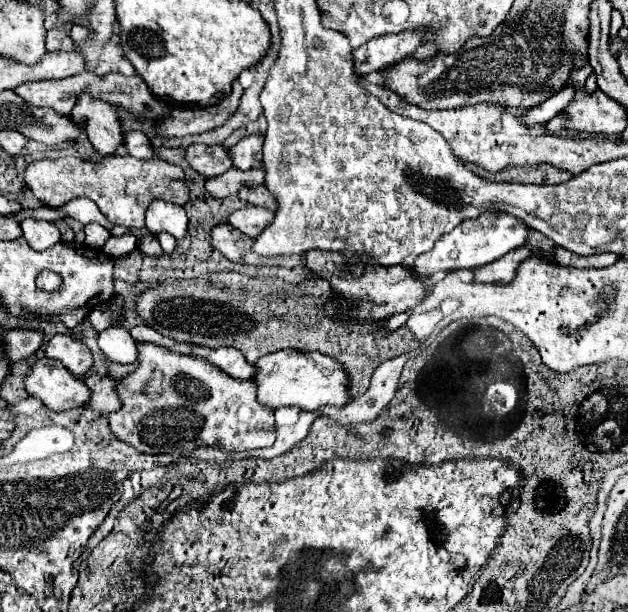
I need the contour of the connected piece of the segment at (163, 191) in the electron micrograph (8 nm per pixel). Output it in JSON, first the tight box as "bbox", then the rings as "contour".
{"bbox":[24,155,188,229],"contour":[[[74,155],[34,161],[24,171],[24,183],[42,201],[42,205],[50,207],[60,207],[76,197],[88,197],[110,223],[126,229],[144,227],[144,215],[152,199],[164,199],[174,205],[184,205],[188,201],[188,185],[182,167],[162,159],[138,161],[130,155],[110,155],[100,161],[82,161]]]}

